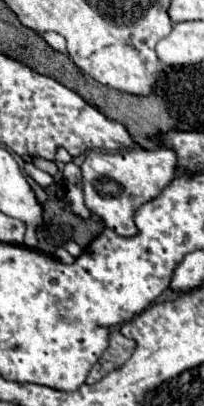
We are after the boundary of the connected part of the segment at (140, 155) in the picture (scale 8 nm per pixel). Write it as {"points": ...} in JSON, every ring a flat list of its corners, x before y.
{"points":[[134,147,124,153,102,153,90,151,82,163,82,191,86,207,98,215,106,227,114,229,118,235,130,237,136,233,134,227,134,211,160,195,160,191,178,175,176,155,172,149,156,149,146,151,142,147]]}

